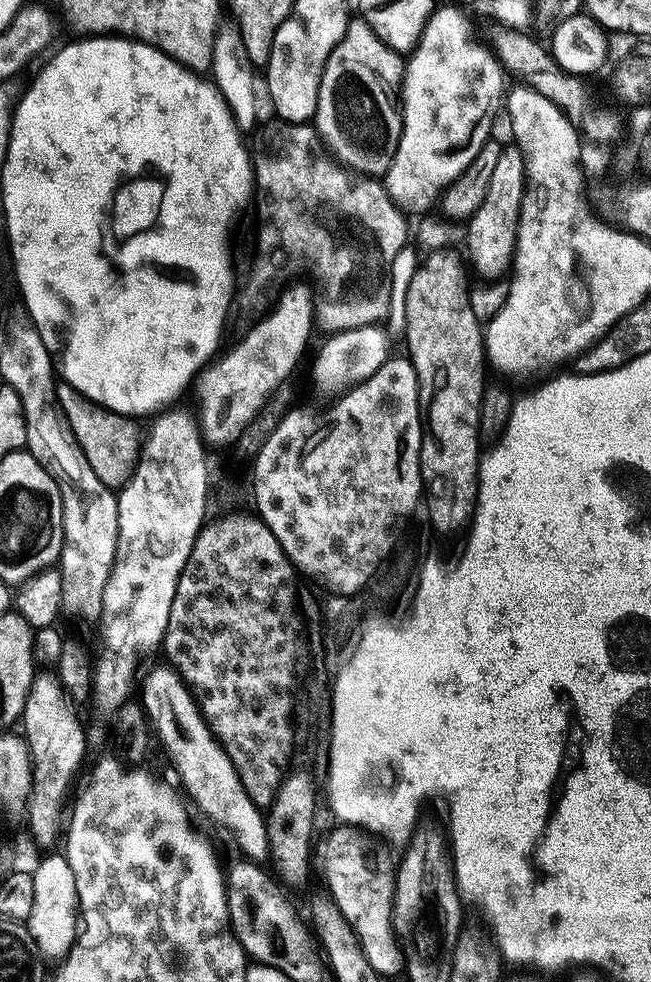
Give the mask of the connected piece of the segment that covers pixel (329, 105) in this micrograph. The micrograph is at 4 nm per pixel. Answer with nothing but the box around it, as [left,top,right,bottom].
[314,18,401,178]

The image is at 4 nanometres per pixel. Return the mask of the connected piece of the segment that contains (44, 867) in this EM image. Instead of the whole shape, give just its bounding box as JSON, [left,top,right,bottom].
[26,854,78,958]

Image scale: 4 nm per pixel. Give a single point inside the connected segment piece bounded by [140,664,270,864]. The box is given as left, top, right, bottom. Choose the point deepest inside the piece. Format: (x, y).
(207, 775)

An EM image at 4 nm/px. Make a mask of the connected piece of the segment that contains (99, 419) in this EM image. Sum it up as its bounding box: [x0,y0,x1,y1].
[54,380,140,489]

